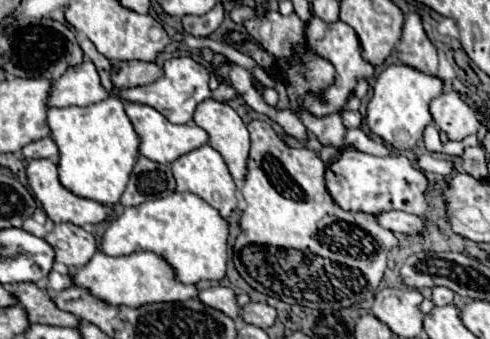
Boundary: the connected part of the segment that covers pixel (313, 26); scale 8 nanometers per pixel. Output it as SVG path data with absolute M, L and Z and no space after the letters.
M316 16L310 18L310 22L306 24L306 30L304 30L304 38L306 38L306 46L312 54L328 60L334 68L336 68L336 78L332 84L328 84L322 94L316 94L316 92L308 92L304 96L304 110L310 112L312 116L328 116L328 114L334 114L334 112L340 112L342 108L346 108L346 102L348 98L352 96L352 90L354 90L354 84L358 78L372 78L374 74L374 68L362 60L360 56L360 44L358 44L358 38L354 34L354 30L348 26L348 24L342 24L340 20L334 22L334 24L326 24L322 20L318 20Z

